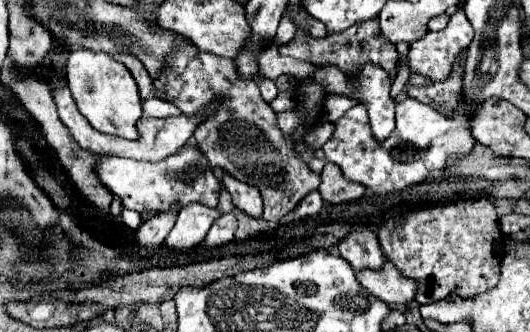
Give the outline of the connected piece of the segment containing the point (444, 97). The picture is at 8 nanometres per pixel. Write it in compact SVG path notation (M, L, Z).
M457 60L449 80L445 80L441 84L431 84L427 88L409 86L407 94L411 98L417 98L419 102L425 102L425 104L437 108L439 112L447 114L461 102L461 84L463 84L463 60Z

